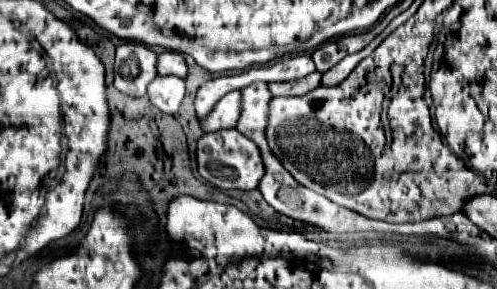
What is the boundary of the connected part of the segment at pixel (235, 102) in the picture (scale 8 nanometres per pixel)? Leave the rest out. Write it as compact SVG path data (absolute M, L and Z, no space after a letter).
M231 91L225 95L215 109L207 115L207 119L201 119L201 125L205 131L219 131L219 129L233 129L241 115L241 91Z

